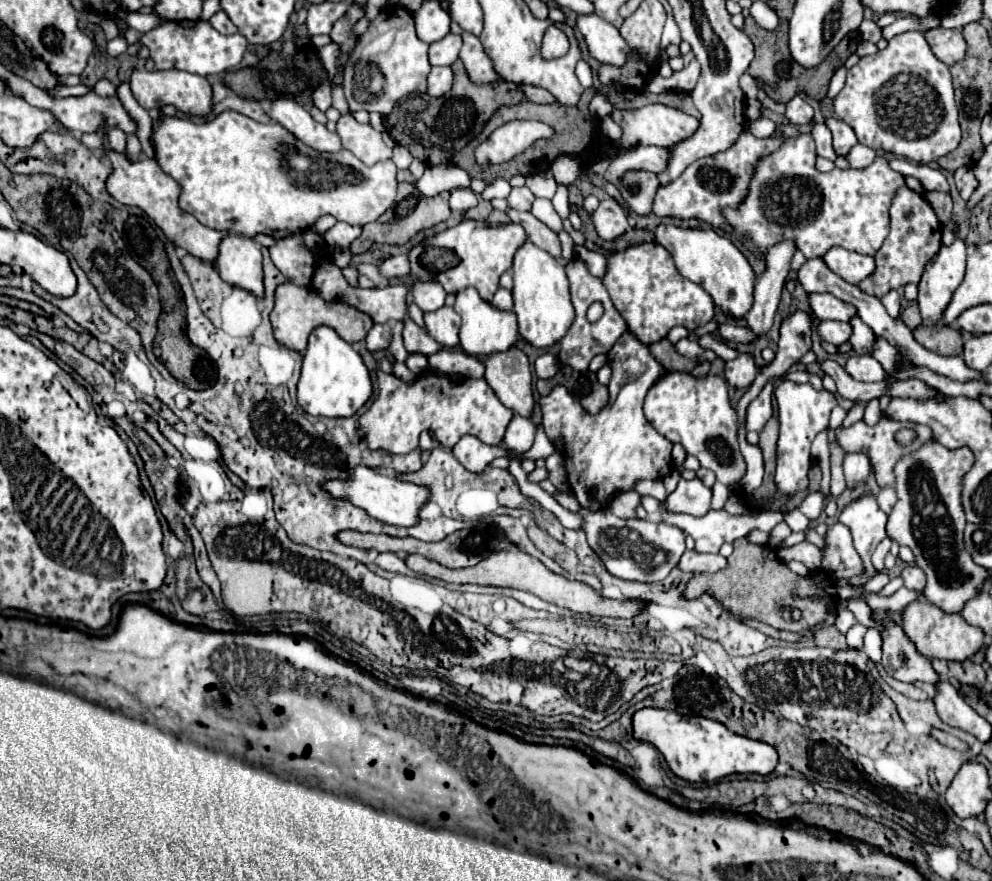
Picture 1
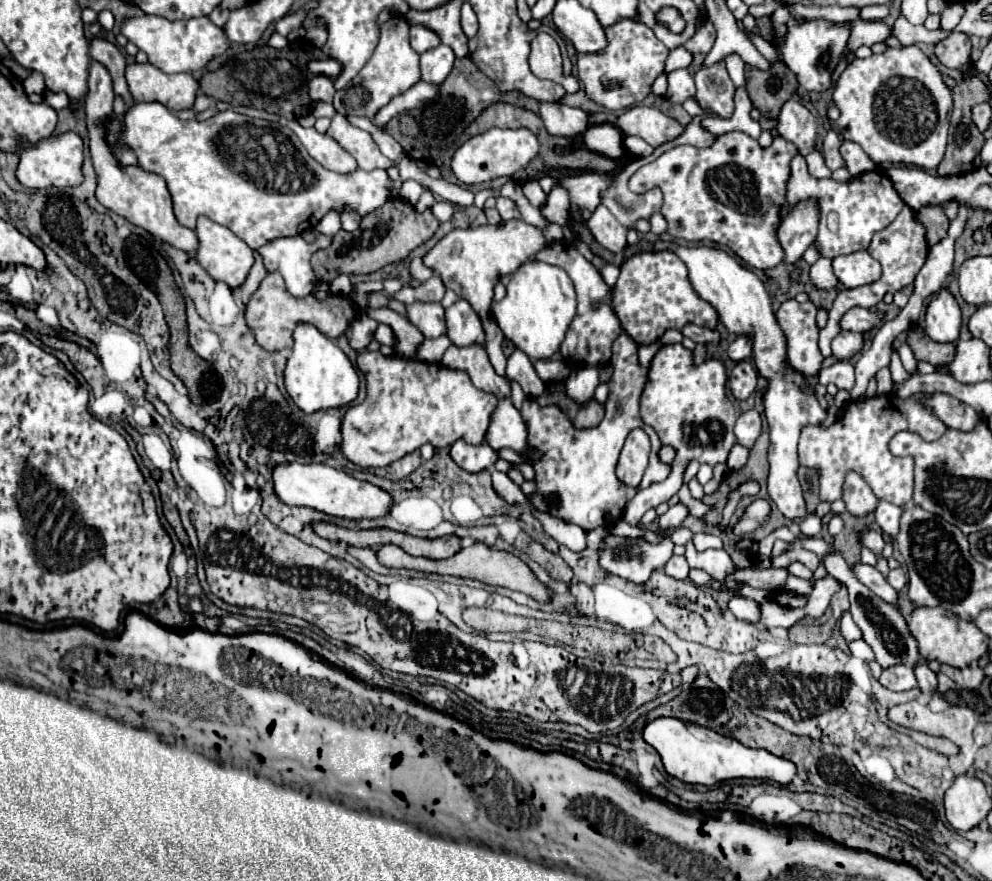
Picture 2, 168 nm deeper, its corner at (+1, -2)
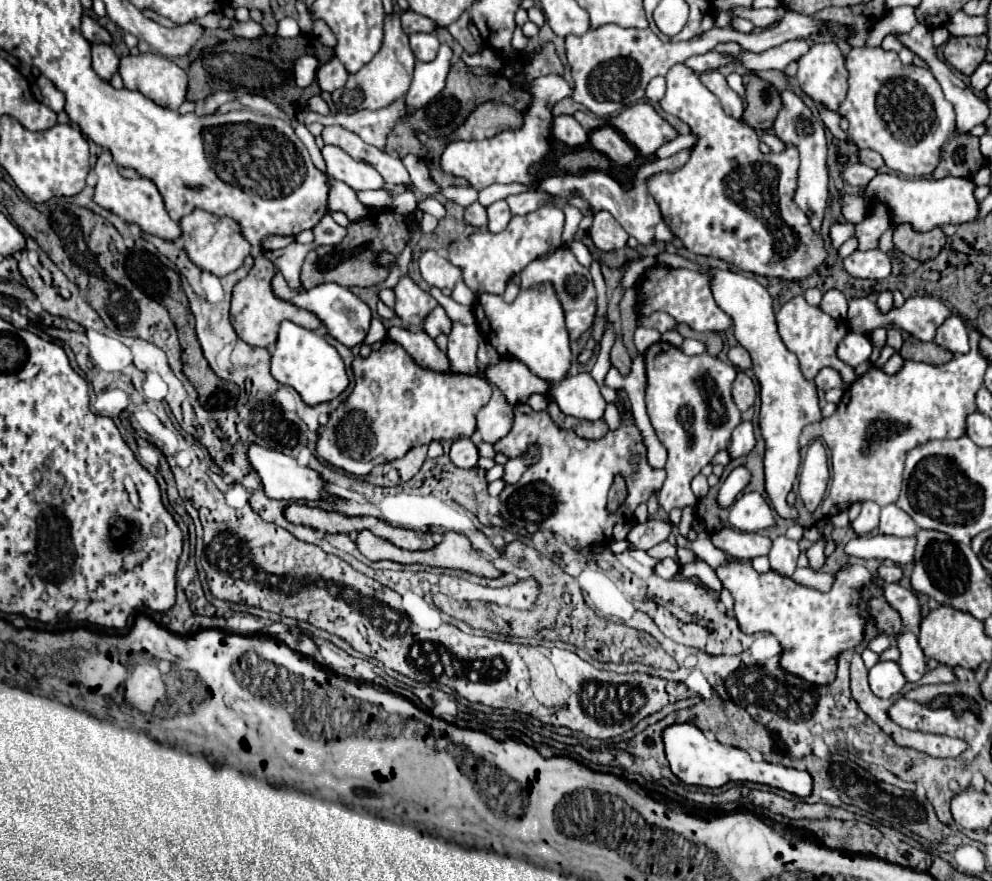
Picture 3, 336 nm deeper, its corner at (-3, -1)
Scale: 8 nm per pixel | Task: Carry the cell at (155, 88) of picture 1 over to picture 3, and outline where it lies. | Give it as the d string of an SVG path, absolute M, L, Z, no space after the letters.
M147 52L139 56L123 56L119 62L119 74L123 78L123 84L127 90L137 90L145 98L153 100L157 106L177 110L185 102L185 92L187 92L187 74L183 68L179 68L175 62L171 62L165 56Z

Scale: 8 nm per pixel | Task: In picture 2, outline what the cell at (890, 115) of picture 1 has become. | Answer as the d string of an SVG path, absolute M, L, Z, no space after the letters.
M907 45L901 49L887 47L887 51L881 55L855 59L837 79L833 101L841 111L841 117L837 119L839 133L849 141L859 143L875 163L911 163L921 169L933 169L941 163L947 149L949 111L953 107L953 97L951 89L943 81L941 71L917 45Z

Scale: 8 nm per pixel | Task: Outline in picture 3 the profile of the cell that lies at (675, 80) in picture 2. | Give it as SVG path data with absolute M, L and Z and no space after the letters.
M677 64L675 68L671 68L665 76L667 80L667 92L663 96L663 100L659 102L661 108L667 112L667 114L673 114L677 116L681 122L685 122L687 126L693 126L693 132L697 134L697 142L693 144L691 148L691 156L689 156L689 162L679 168L677 172L673 174L657 174L649 180L649 192L651 196L655 198L655 202L659 204L661 208L661 214L663 214L663 222L671 228L671 232L683 242L683 246L693 252L693 254L699 254L699 256L711 256L711 258L719 258L719 260L725 260L727 264L733 264L737 266L741 272L753 272L753 274L759 274L759 276L765 276L765 278L783 278L783 280L789 280L789 282L801 282L803 278L807 278L815 268L817 264L823 264L825 258L827 258L827 250L825 250L825 242L823 242L823 236L819 230L813 230L811 228L811 222L809 222L809 216L805 216L805 212L795 204L793 196L795 196L795 190L797 190L797 170L799 170L799 152L797 148L791 148L787 146L785 152L781 154L761 154L759 152L759 138L755 134L753 128L749 128L747 124L739 122L739 120L731 120L731 116L727 116L717 100L715 94L711 94L699 80L699 76L687 68L685 64Z

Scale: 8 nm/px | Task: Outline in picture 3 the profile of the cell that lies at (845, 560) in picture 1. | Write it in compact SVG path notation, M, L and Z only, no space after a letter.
M875 580L887 598L887 602L899 612L905 626L919 626L921 622L921 604L917 594L911 588L903 588L901 584L883 584L883 580Z

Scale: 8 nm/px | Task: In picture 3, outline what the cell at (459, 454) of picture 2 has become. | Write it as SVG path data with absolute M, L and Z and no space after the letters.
M459 438L459 440L453 442L449 458L459 468L475 468L475 464L479 460L479 454L477 454L475 444L469 438Z

